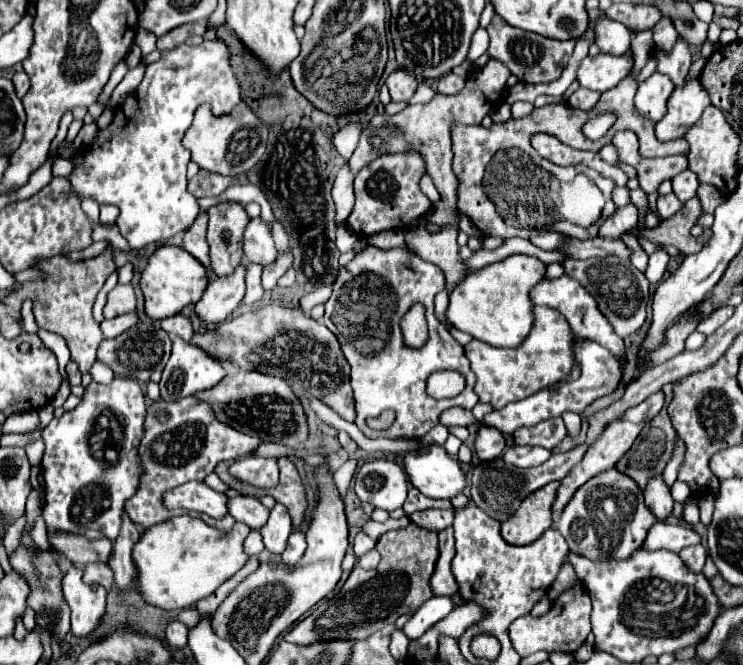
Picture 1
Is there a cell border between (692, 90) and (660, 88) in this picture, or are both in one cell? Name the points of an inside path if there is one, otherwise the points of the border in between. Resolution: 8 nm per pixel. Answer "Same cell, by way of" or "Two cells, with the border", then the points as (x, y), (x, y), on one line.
Two cells, with the border (655, 123), (657, 121), (660, 121), (666, 115), (667, 101), (669, 101), (670, 94), (673, 94), (675, 86)

